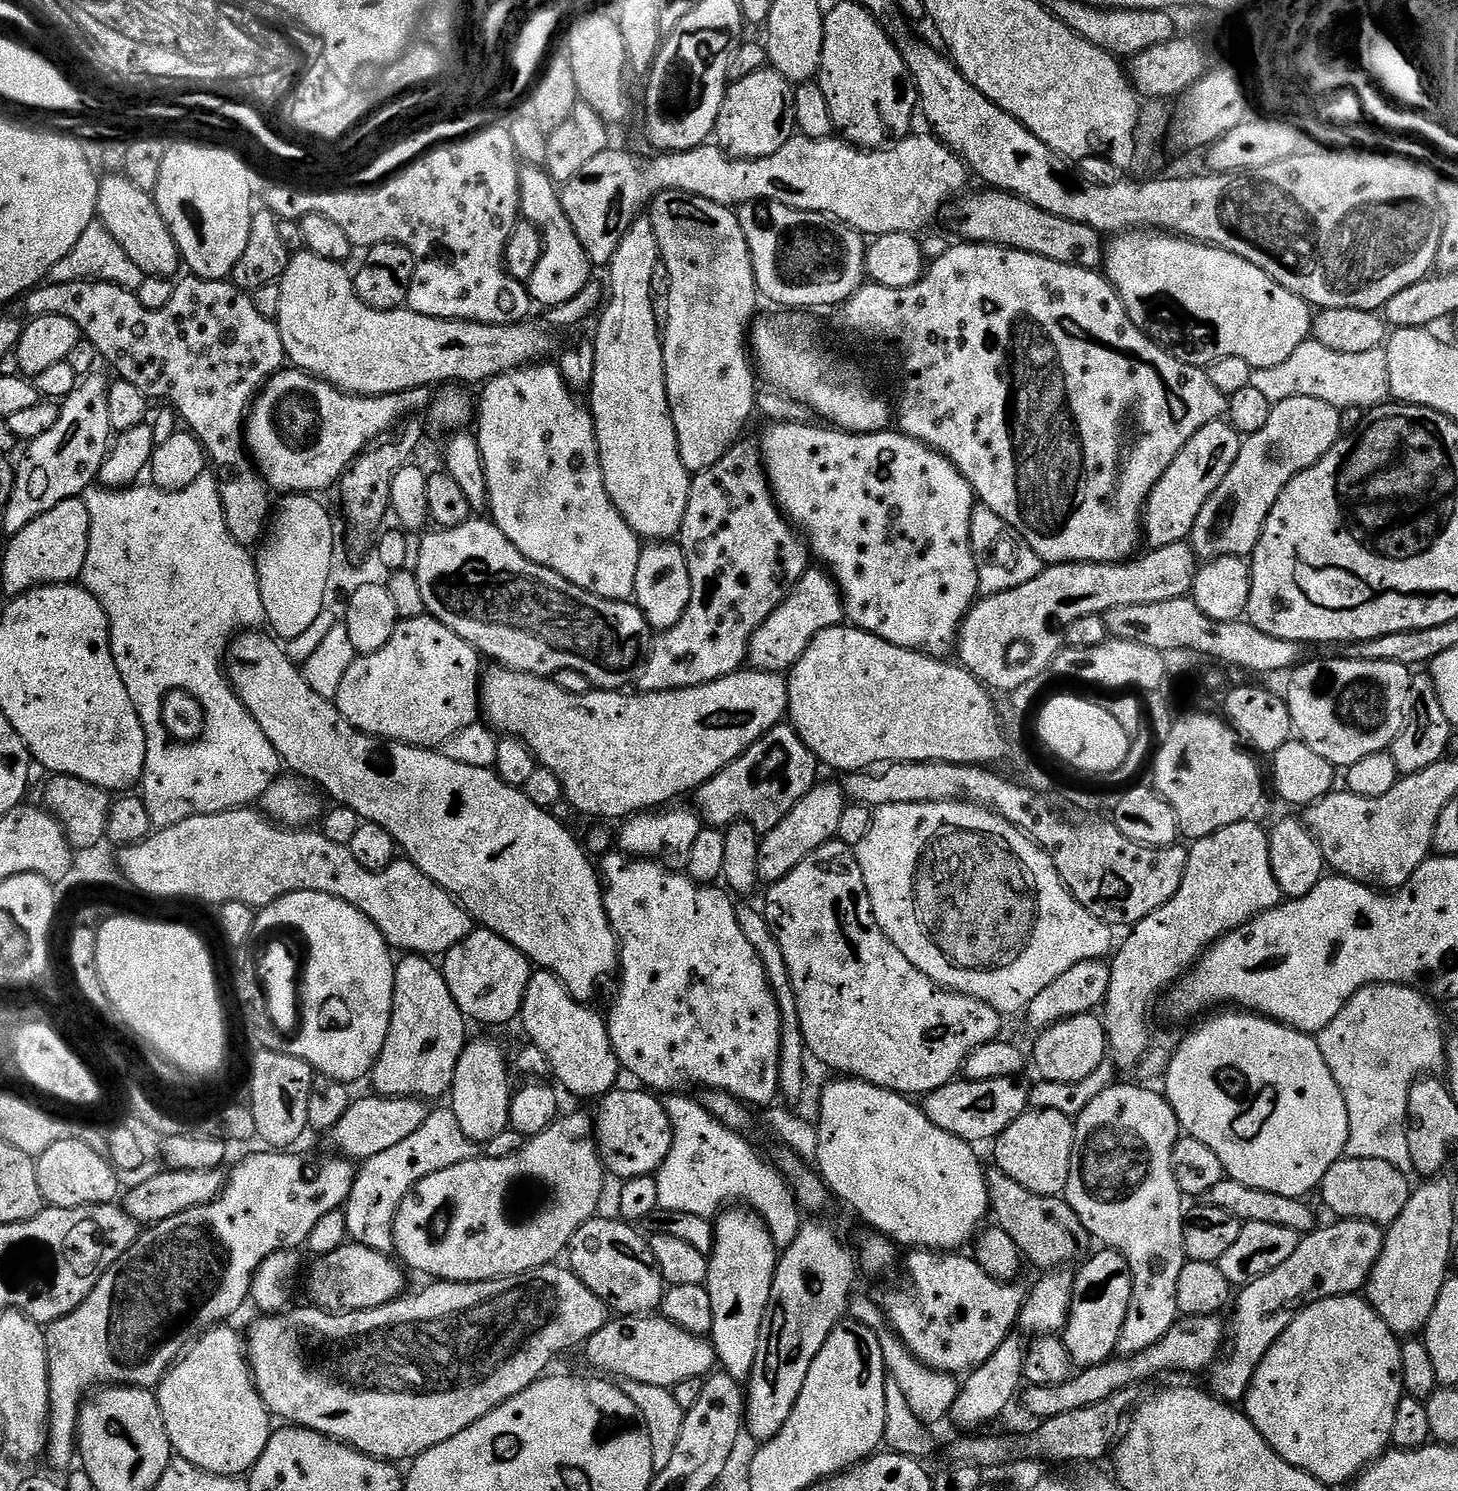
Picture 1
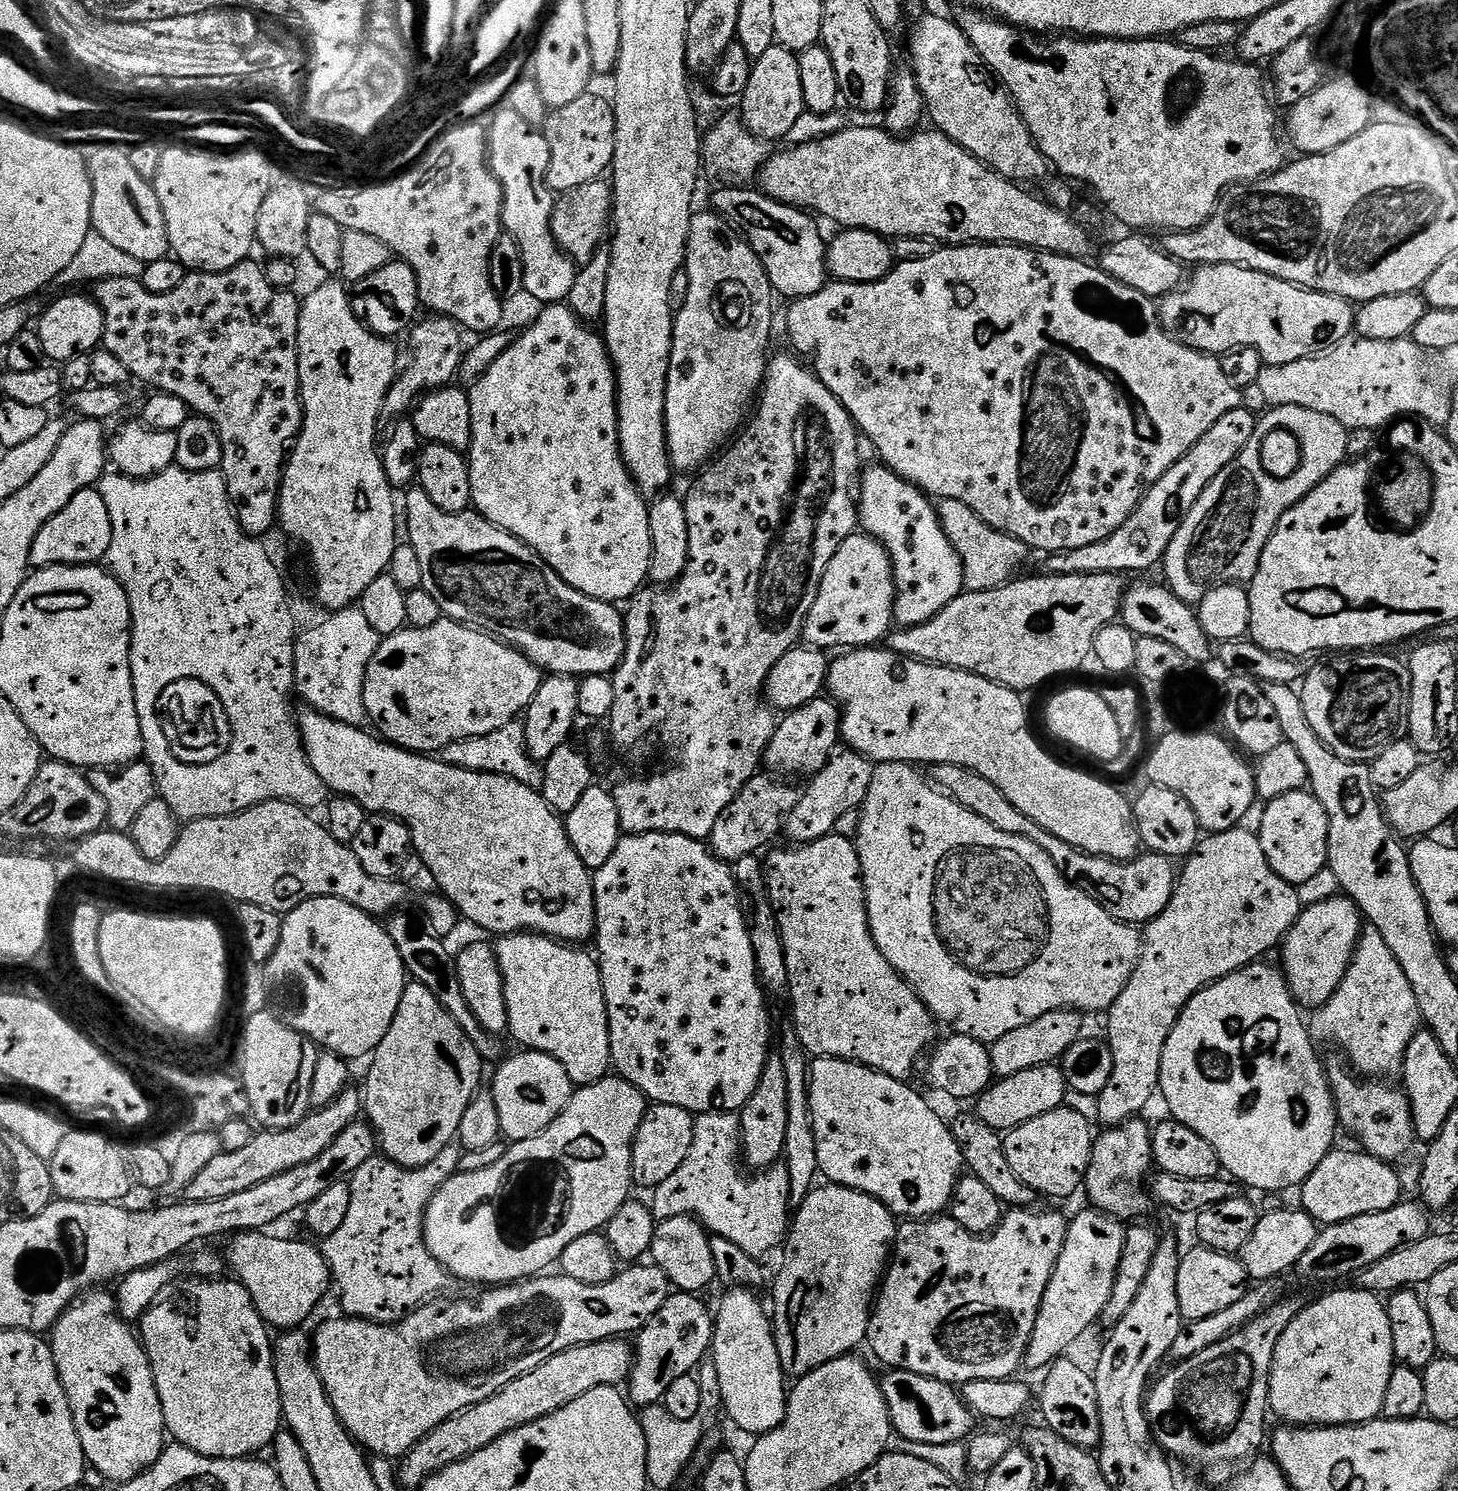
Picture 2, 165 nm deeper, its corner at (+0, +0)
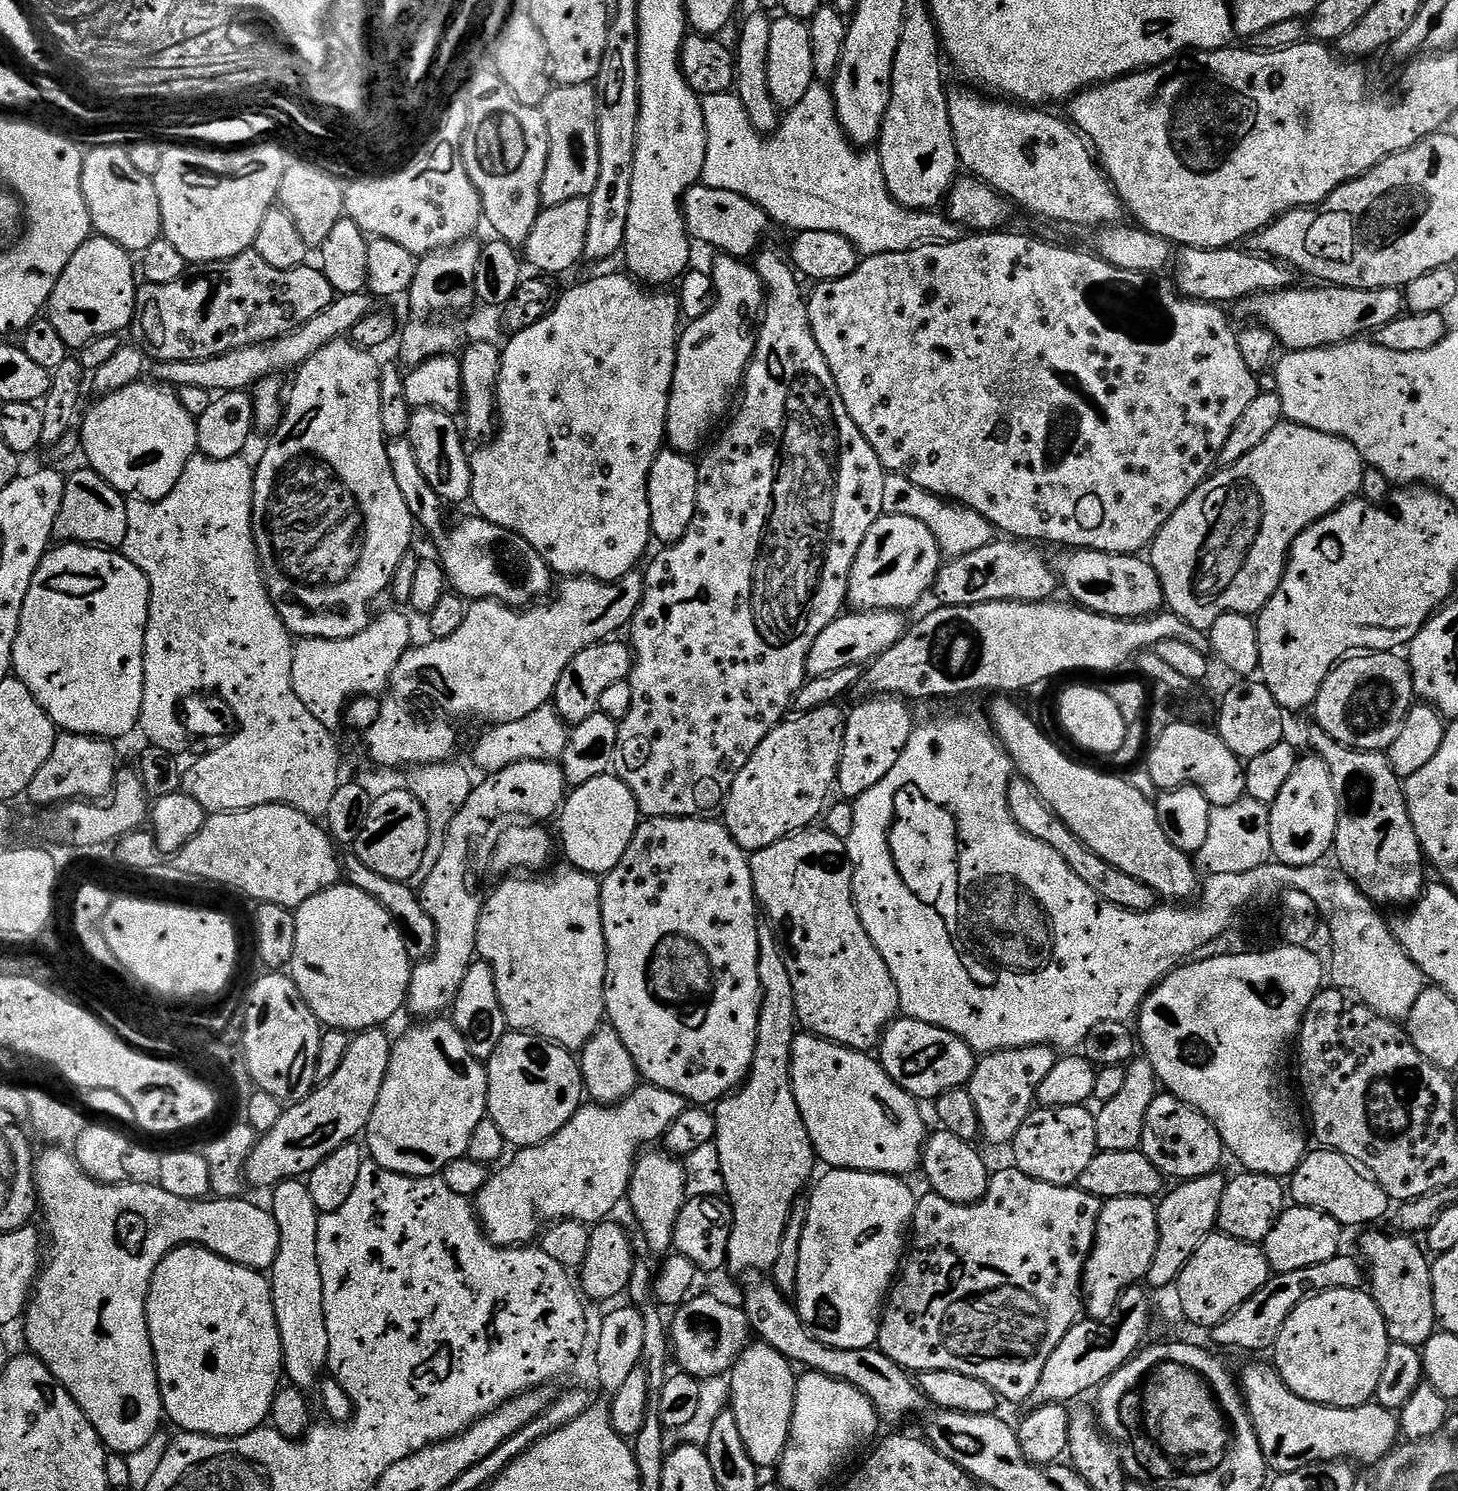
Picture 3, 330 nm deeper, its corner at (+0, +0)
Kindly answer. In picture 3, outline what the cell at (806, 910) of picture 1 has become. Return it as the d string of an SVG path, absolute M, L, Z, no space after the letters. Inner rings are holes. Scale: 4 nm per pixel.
M816 830L797 832L795 836L774 842L774 846L751 853L756 899L772 919L770 924L784 953L786 970L790 970L799 1027L831 1044L868 1052L879 1045L884 1031L897 1019L900 1012L898 986L894 986L894 978L890 978L882 954L878 954L874 942L870 942L870 934L866 934L852 900L852 865L848 862L847 843L834 838L827 830L812 831Z

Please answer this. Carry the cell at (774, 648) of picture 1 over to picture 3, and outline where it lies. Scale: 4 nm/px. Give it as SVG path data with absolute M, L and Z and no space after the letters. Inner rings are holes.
M880 516L870 534L858 546L858 558L850 570L850 588L846 601L857 612L904 612L912 608L924 592L933 591L936 575L942 567L940 547L922 522L914 518Z

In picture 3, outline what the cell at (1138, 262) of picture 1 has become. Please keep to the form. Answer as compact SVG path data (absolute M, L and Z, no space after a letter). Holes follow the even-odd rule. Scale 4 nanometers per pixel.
M1335 286L1314 287L1316 288L1312 290L1283 288L1281 292L1249 296L1243 301L1242 308L1246 315L1256 319L1253 321L1259 322L1276 335L1277 345L1289 351L1300 351L1332 347L1377 332L1382 326L1403 315L1406 306L1403 291L1397 288L1375 288L1368 291Z

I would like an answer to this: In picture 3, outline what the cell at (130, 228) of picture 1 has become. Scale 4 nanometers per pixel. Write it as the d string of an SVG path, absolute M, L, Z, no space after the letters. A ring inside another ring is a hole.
M123 147L117 151L100 151L88 160L82 204L88 209L92 227L99 235L122 246L129 254L142 254L150 242L161 239L162 210L158 206L155 179L137 170L123 152Z

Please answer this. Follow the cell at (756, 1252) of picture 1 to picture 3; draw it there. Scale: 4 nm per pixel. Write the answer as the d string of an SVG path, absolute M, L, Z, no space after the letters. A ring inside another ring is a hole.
M763 1342L749 1343L730 1369L730 1409L737 1419L742 1442L760 1470L775 1469L786 1450L796 1401L797 1373L791 1360Z

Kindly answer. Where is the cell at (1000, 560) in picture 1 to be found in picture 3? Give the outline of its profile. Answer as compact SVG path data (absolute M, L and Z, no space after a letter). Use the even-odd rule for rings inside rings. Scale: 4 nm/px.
M888 472L882 482L882 510L886 516L898 518L914 518L922 522L940 547L941 557L957 560L966 554L974 554L974 550L982 550L982 546L991 544L997 539L998 530L982 514L972 508L963 507L955 502L949 502L922 486L914 486L910 478L900 472Z

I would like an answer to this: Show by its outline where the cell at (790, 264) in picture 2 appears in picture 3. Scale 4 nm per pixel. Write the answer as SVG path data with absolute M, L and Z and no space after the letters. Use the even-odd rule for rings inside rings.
M703 182L688 189L682 201L682 211L689 237L709 243L717 253L726 256L751 257L761 247L760 239L770 228L768 216L754 202L730 190L712 189Z

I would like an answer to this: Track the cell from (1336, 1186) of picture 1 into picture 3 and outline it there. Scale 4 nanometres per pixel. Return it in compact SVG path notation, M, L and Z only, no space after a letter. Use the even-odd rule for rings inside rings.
M1312 1150L1305 1155L1303 1162L1296 1167L1296 1171L1292 1173L1290 1177L1290 1183L1292 1183L1292 1188L1290 1184L1290 1200L1293 1205L1299 1206L1301 1208L1317 1208L1319 1212L1325 1212L1334 1217L1334 1219L1341 1224L1341 1226L1348 1226L1348 1224L1368 1224L1364 1226L1372 1226L1375 1220L1380 1220L1388 1212L1388 1204L1390 1205L1390 1198L1386 1194L1386 1190L1382 1190L1382 1186L1377 1184L1367 1172L1361 1170L1357 1165L1353 1164L1348 1157L1341 1154L1341 1152L1330 1152L1327 1150Z

